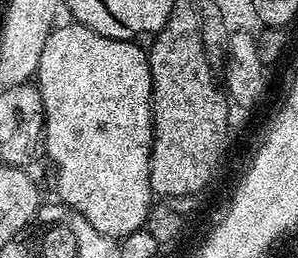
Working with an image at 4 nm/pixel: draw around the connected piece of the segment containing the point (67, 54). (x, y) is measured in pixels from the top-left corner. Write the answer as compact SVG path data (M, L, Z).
M80 24L61 25L54 25L53 31L47 36L47 44L43 44L35 75L35 85L45 109L45 152L48 161L53 161L53 166L57 169L57 194L61 197L58 199L70 210L79 212L79 216L87 219L95 232L103 232L103 236L120 240L146 225L149 209L155 198L152 188L149 187L149 154L153 150L153 81L149 71L149 55L144 49L137 47L136 41L108 38Z

